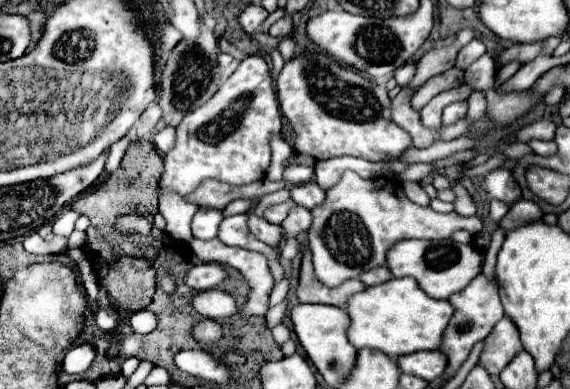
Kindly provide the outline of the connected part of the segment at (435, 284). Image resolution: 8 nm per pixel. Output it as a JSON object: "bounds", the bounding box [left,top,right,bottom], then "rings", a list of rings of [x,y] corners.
{"bounds":[387,239,485,299],"rings":[[[451,239],[399,241],[387,255],[387,267],[391,269],[393,277],[417,279],[419,287],[433,299],[449,299],[453,293],[459,293],[461,289],[465,289],[471,283],[471,279],[481,273],[483,261],[485,261],[483,251],[475,249],[473,245],[463,245]]]}

